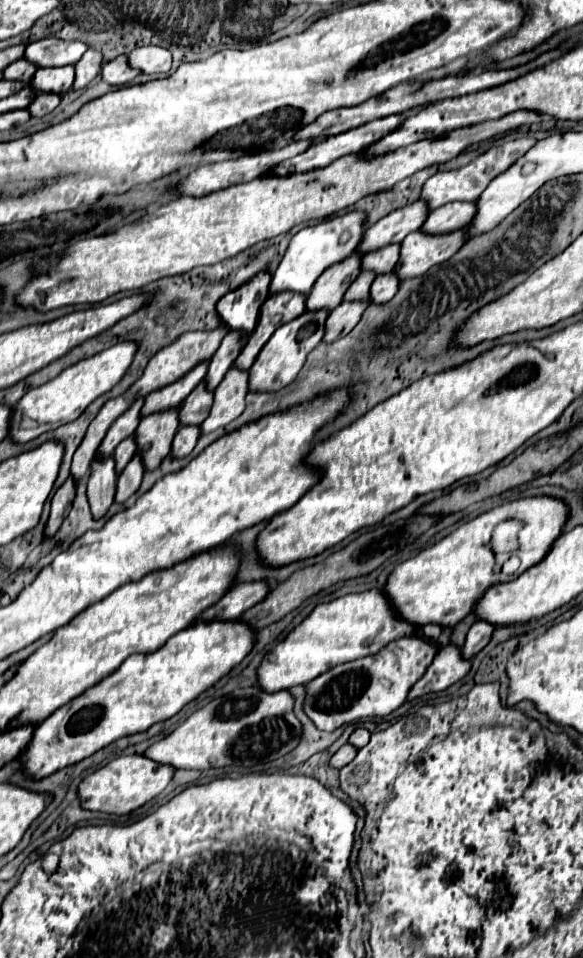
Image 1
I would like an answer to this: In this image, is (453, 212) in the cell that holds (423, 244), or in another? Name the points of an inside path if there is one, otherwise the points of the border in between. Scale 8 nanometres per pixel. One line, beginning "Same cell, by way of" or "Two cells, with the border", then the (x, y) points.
Two cells, with the border (420, 230), (422, 230), (422, 233), (425, 233), (426, 235), (449, 235), (450, 233), (454, 233), (454, 231), (459, 231), (460, 229), (466, 227)

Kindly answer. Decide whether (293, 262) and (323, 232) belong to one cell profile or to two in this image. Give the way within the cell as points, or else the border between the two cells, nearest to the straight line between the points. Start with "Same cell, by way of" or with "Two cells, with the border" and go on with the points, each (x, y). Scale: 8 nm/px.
Same cell, by way of (310, 250)

